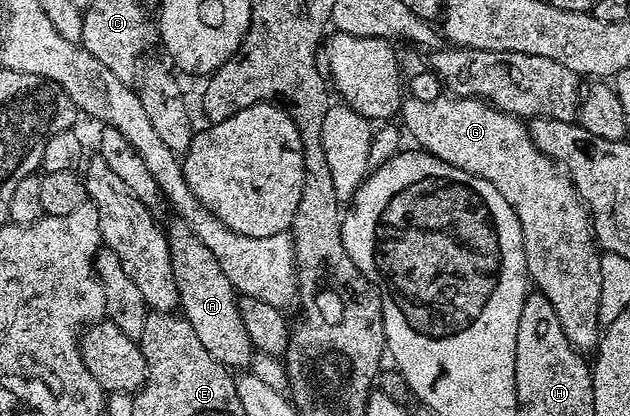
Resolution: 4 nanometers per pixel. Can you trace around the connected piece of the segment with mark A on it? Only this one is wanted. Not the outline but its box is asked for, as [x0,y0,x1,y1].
[167,216,255,366]

